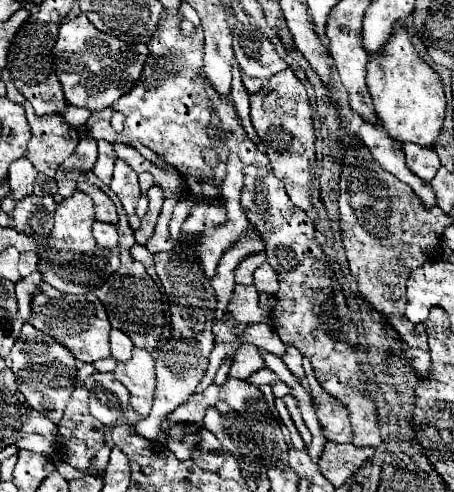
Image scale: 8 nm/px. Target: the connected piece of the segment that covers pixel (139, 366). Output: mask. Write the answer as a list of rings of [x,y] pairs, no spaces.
[[[134,348],[128,362],[118,362],[116,378],[130,390],[130,404],[134,410],[146,418],[152,408],[152,398],[156,390],[154,360],[146,350]]]

